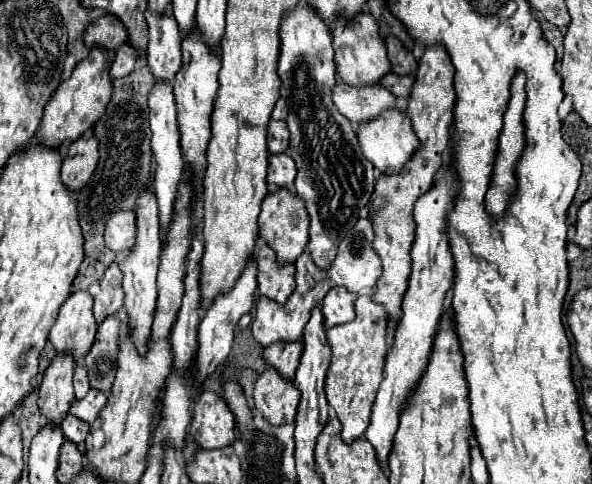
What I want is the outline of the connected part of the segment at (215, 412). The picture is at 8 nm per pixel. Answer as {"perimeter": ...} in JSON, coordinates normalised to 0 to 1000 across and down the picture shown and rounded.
{"perimeter":[[[356,806],[329,826],[319,897],[340,926],[377,926],[397,909],[397,864],[383,831]]]}

